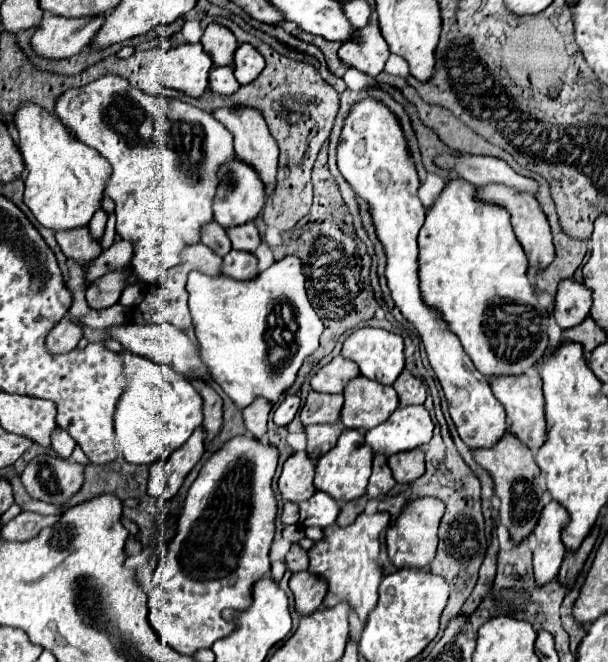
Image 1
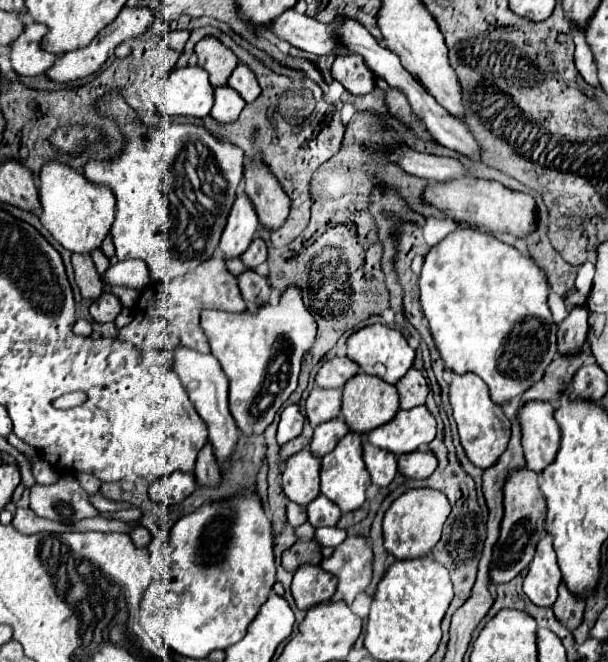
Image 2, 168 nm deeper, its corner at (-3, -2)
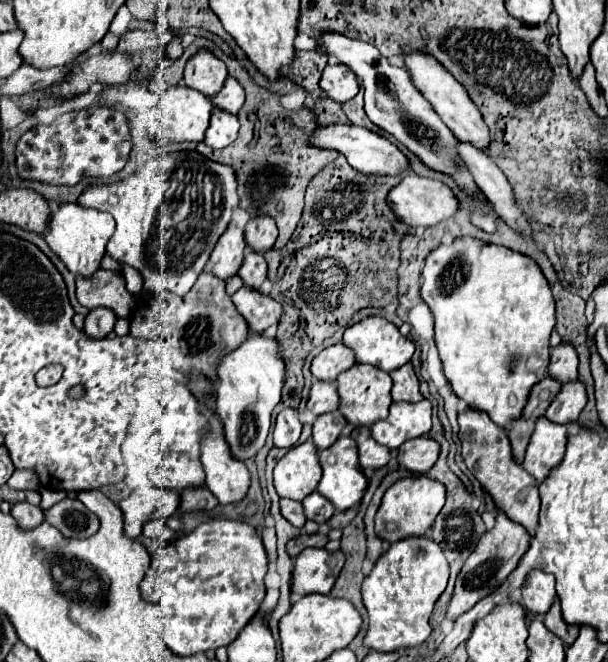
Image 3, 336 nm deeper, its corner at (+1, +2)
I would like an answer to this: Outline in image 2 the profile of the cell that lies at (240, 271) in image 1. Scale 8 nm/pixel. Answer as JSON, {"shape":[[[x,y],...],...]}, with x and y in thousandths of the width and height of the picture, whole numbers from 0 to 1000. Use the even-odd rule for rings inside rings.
{"shape":[[[403,408],[393,420],[393,438],[410,465],[426,465],[442,456],[442,426],[416,408]]]}

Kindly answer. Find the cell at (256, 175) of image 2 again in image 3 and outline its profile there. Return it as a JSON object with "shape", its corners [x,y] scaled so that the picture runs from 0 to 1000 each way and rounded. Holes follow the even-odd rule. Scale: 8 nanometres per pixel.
{"shape":[[[439,323],[416,326],[403,341],[403,363],[406,372],[419,381],[436,381],[449,375],[456,363],[456,341],[449,329],[439,329]]]}

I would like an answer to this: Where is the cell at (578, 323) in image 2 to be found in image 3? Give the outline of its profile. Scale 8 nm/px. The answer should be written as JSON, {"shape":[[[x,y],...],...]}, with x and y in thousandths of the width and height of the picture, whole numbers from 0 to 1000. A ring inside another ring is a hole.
{"shape":[[[923,517],[919,523],[906,526],[906,550],[903,565],[919,577],[936,577],[949,571],[952,541],[939,517]]]}

